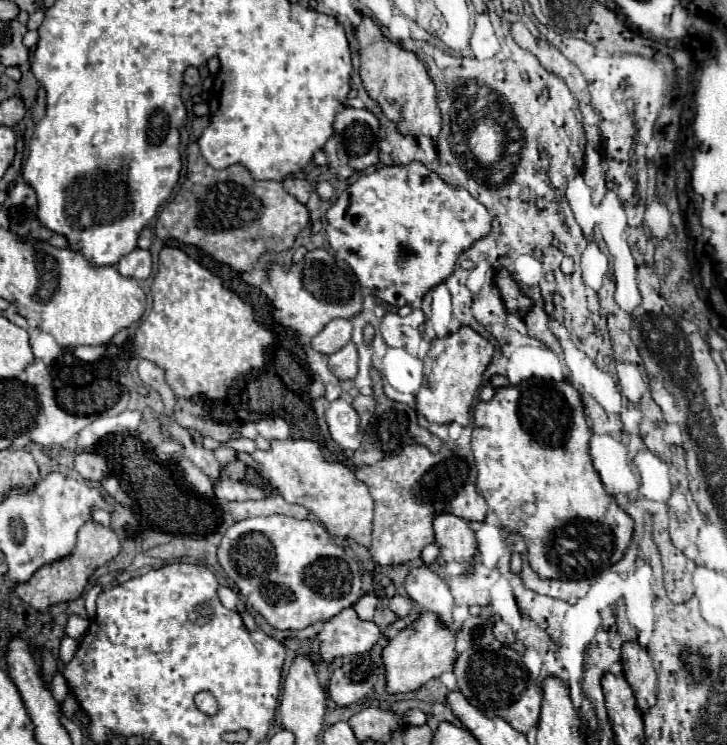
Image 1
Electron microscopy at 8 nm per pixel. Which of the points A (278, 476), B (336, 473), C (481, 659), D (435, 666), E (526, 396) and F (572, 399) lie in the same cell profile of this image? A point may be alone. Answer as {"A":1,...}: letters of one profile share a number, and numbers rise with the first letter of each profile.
{"A":1,"B":1,"C":2,"D":3,"E":4,"F":4}

